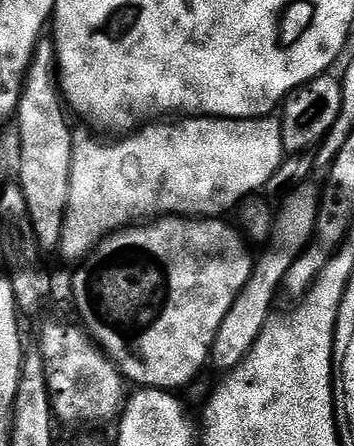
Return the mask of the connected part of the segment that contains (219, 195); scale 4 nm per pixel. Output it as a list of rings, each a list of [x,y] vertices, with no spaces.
[[[210,116],[184,118],[180,124],[152,122],[133,131],[117,144],[99,144],[92,136],[76,132],[72,138],[69,202],[65,210],[58,254],[64,260],[83,262],[93,248],[113,232],[149,218],[175,214],[180,218],[220,218],[240,201],[267,189],[270,178],[286,158],[280,122],[276,118],[221,120]]]

